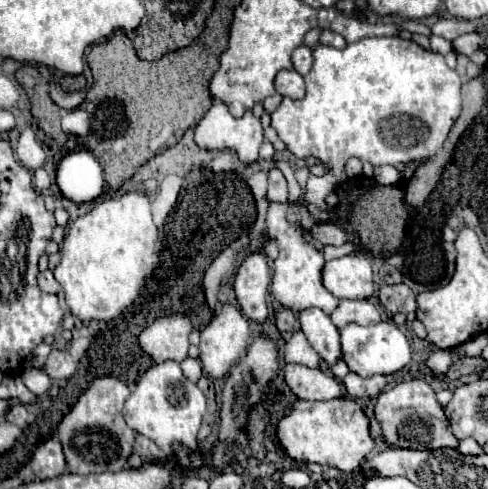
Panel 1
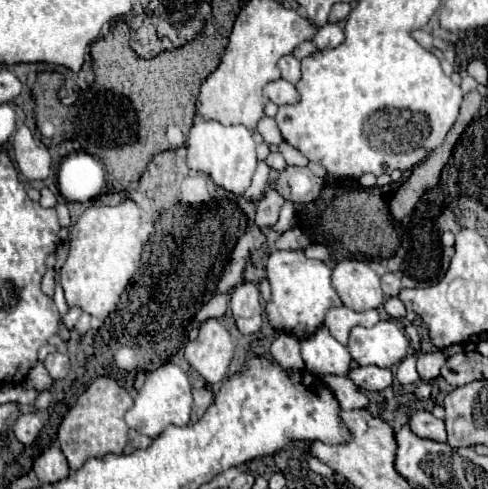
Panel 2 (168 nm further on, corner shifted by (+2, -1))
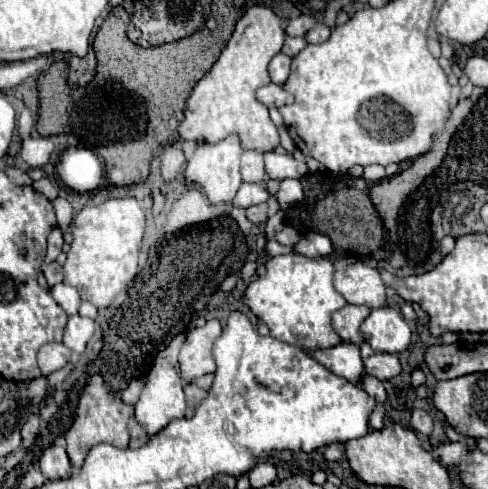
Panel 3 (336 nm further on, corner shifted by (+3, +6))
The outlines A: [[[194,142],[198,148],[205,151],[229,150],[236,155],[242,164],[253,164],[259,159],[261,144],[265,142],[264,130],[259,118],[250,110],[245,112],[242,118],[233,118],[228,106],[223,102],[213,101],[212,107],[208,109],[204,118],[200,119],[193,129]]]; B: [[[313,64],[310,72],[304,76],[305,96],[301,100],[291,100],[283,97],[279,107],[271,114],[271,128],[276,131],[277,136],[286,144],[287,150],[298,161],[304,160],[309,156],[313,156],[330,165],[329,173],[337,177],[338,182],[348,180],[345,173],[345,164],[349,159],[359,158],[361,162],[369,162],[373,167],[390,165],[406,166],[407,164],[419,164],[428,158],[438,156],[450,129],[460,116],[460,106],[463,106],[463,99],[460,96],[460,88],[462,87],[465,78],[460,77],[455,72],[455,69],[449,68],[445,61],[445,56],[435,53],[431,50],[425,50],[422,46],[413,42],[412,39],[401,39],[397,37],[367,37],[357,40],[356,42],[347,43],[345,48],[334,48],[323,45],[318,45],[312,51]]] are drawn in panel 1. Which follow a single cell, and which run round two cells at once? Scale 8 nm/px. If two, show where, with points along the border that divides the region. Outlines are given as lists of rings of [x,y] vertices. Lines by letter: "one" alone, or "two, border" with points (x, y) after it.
A: one
B: one

